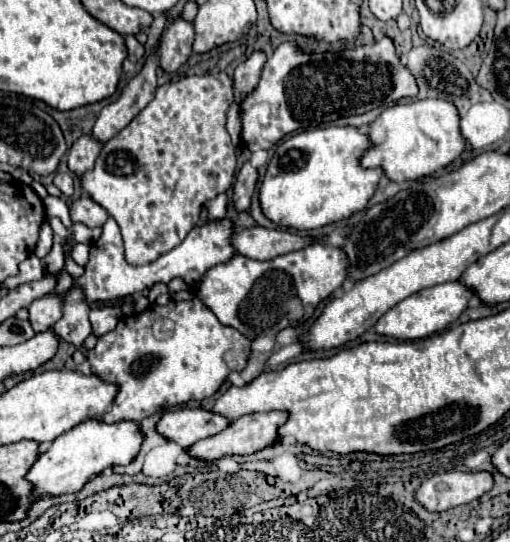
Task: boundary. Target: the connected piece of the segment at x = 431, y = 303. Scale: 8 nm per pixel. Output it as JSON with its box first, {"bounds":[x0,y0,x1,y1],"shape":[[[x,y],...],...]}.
{"bounds":[376,280,474,340],"shape":[[[460,280],[456,282],[446,282],[446,284],[436,284],[430,288],[424,288],[402,302],[398,302],[394,308],[390,308],[378,322],[376,322],[376,332],[384,336],[392,336],[398,340],[420,340],[428,338],[436,332],[442,332],[448,324],[452,324],[468,306],[470,298],[474,296],[474,290],[462,284]]]}

